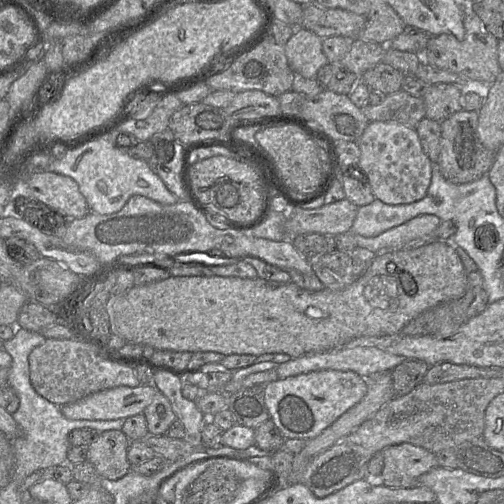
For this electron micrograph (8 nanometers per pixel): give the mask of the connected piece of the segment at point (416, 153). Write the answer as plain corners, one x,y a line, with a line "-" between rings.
371,121
359,138
358,146
358,168
376,199
389,205
402,205
414,203
426,196
433,164
423,151
415,128
397,122

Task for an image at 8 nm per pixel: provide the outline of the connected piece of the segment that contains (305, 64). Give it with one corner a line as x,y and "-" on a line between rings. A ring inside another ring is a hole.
296,28
284,45
285,55
295,74
315,79
321,67
328,64
322,51
322,38
304,28

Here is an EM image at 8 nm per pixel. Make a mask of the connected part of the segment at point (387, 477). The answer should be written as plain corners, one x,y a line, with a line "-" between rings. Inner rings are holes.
402,443
385,448
383,470
380,479
390,488
410,488
417,485
418,478
439,466
434,453
413,445

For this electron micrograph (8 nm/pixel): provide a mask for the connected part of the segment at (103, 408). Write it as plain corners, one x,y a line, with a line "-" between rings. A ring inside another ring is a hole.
153,385
118,386
87,395
60,407
70,420
116,420
143,413
159,393

